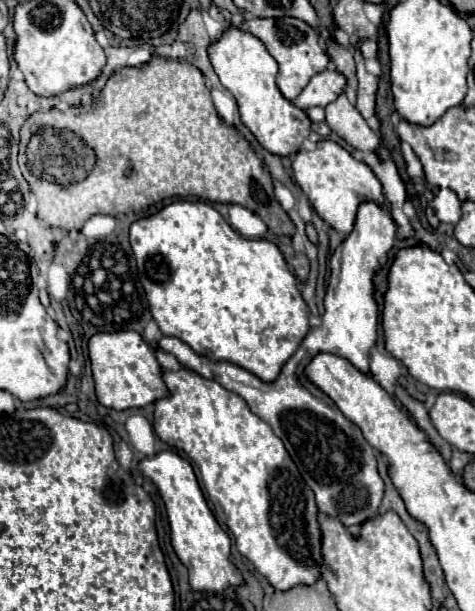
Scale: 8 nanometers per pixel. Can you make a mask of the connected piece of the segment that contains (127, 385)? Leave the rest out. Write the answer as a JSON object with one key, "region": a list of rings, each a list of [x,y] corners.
{"region":[[[135,331],[97,333],[89,339],[89,359],[95,379],[97,401],[107,409],[145,407],[161,397],[167,397],[167,387],[161,377],[161,365],[157,363],[153,349]]]}

